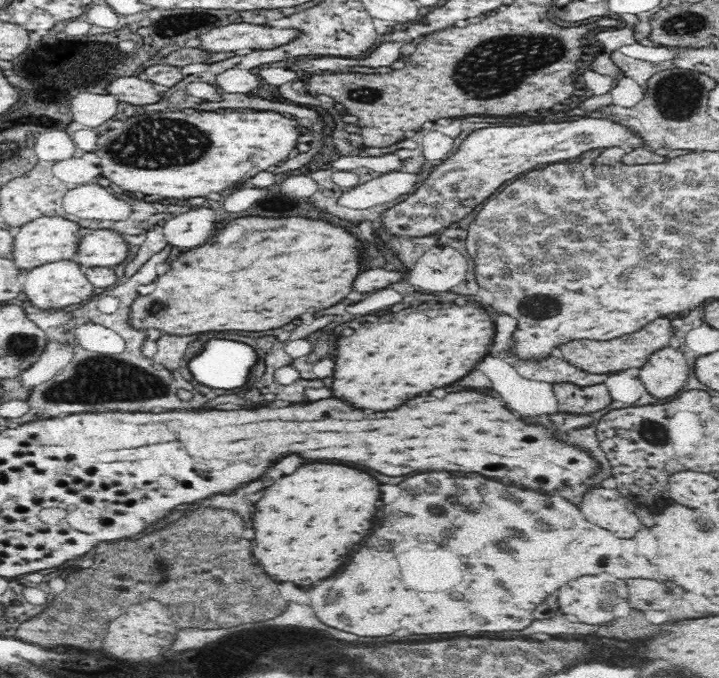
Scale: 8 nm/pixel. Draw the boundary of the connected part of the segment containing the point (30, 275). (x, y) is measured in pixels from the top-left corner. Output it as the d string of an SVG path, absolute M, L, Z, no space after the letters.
M62 259L58 262L48 262L43 266L31 269L23 276L23 292L28 296L32 306L38 310L60 310L78 307L86 303L94 287L86 278L80 263L72 259Z

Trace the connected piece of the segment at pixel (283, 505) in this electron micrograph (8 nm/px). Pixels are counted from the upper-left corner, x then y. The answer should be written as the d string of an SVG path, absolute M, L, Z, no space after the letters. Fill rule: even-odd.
M342 464L300 466L294 474L280 478L274 486L264 490L256 504L256 514L252 516L258 546L298 548L254 548L254 558L274 580L310 588L314 582L330 578L358 550L362 538L372 528L378 500L380 484L364 470Z

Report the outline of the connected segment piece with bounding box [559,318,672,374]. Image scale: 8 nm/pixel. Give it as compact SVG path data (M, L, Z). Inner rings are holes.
M656 318L648 326L644 326L640 332L626 334L608 342L596 342L596 340L574 340L568 344L562 344L560 350L564 358L570 364L585 370L590 374L612 374L628 368L642 368L646 364L646 358L654 354L654 350L662 350L662 346L668 346L670 342L670 320L668 318Z

